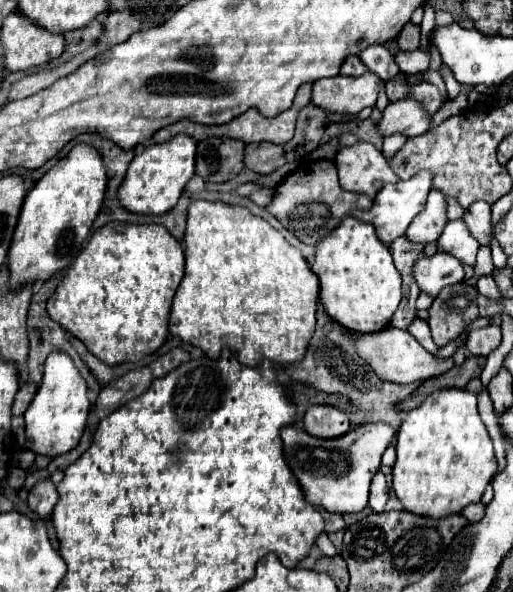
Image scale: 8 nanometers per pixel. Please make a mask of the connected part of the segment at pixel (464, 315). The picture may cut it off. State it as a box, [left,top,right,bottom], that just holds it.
[429,280,479,346]

